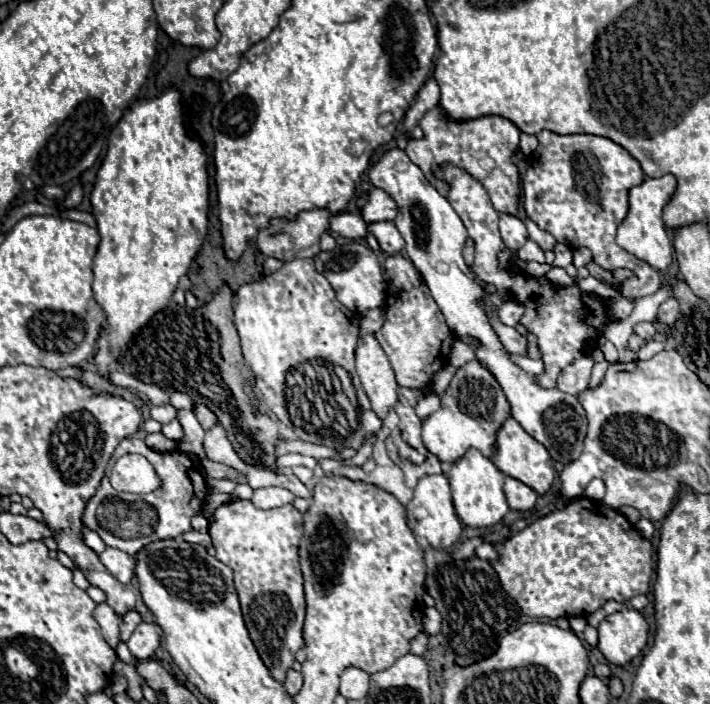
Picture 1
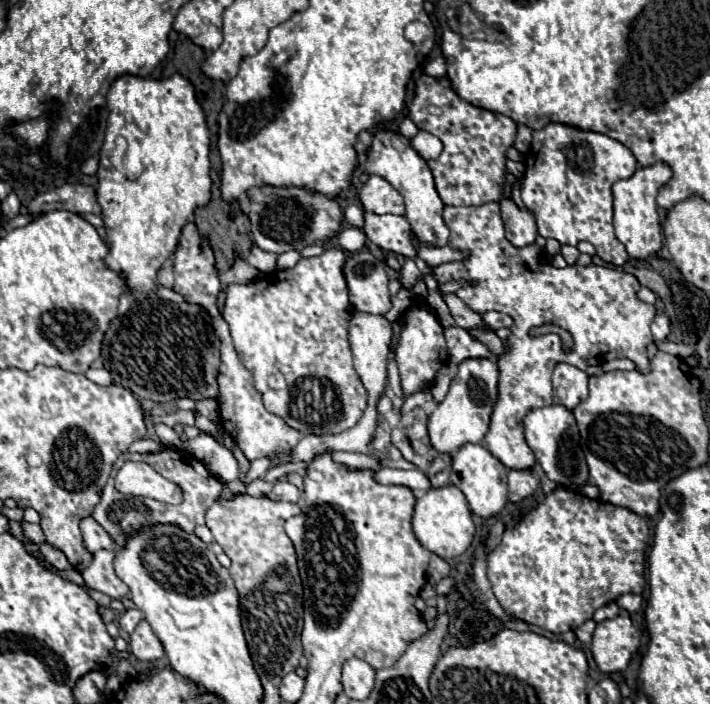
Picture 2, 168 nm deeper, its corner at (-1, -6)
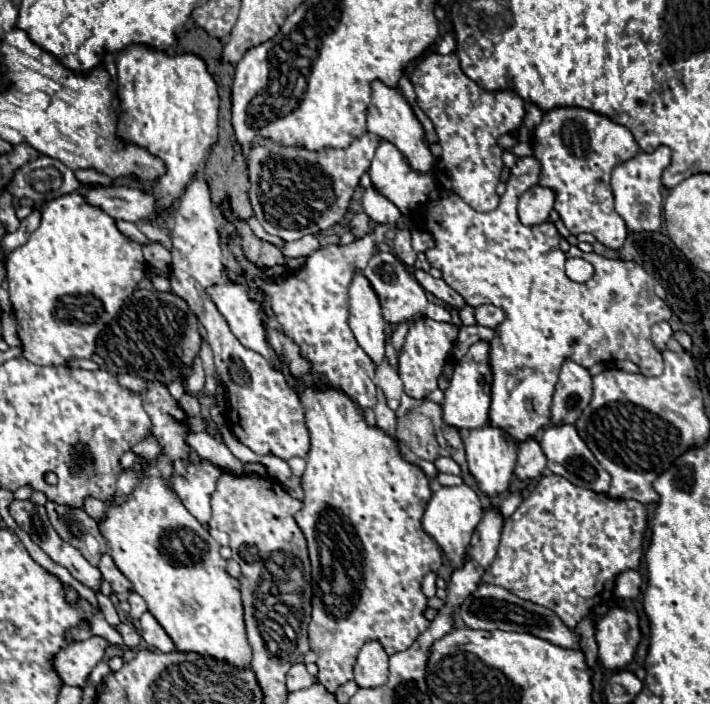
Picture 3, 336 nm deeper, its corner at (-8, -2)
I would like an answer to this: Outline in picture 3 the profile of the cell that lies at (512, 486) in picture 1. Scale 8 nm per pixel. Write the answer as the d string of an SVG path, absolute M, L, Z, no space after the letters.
M535 438L519 444L519 456L517 456L517 466L515 466L515 476L519 480L541 476L545 466L547 466L547 458L541 452L539 442Z

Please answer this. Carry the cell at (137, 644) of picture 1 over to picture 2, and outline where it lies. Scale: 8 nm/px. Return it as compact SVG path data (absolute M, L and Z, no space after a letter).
M142 620L130 634L130 652L138 660L148 660L148 662L164 658L164 648L146 620Z

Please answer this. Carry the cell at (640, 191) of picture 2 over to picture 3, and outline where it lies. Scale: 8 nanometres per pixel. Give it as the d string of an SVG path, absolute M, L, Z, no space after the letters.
M659 146L651 154L639 152L635 158L615 166L611 174L615 210L625 220L629 232L659 232L661 214L663 214L661 174L669 164L671 164L671 150L667 146Z

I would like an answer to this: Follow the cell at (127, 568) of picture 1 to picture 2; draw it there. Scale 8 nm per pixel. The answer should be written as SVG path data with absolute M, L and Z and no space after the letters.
M98 550L94 554L90 566L82 570L82 576L90 588L94 588L102 594L108 594L114 600L120 600L128 594L128 586L116 576L112 560L114 560L114 552Z

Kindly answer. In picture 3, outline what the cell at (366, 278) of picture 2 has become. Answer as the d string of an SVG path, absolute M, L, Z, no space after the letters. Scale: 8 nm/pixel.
M375 252L371 256L371 260L367 262L363 276L371 282L375 294L379 296L383 318L387 322L397 322L397 324L403 322L403 320L411 322L417 316L427 316L427 318L433 318L433 320L439 320L439 322L451 322L451 314L447 312L447 308L429 302L423 286L407 272L405 264L399 258L395 258L391 252Z

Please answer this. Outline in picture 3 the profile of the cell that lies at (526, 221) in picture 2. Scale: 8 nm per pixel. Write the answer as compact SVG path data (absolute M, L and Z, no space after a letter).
M531 186L527 192L519 196L519 220L525 226L539 226L547 220L549 212L553 210L553 200L555 194L549 188L541 186Z

